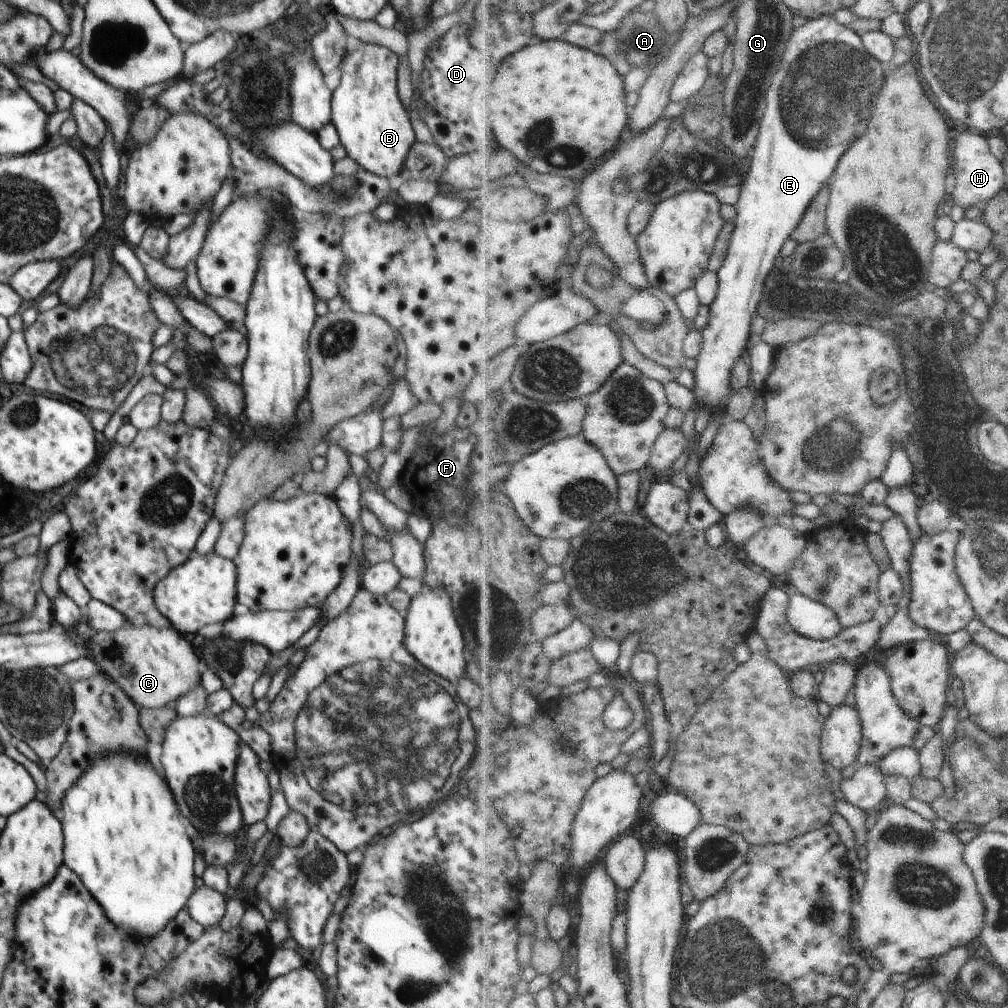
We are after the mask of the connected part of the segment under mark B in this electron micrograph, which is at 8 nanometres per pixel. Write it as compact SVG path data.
M364 43L362 46L358 46L356 50L349 50L348 54L344 56L344 60L342 60L342 76L340 76L340 84L332 91L332 100L331 100L331 123L335 126L340 144L344 146L347 152L347 156L355 160L360 167L364 168L368 172L372 174L381 176L381 177L390 177L393 175L399 175L402 172L402 168L404 168L404 160L406 160L406 156L408 156L408 152L410 152L410 148L416 144L416 137L414 136L414 129L412 128L412 124L410 124L410 116L409 110L404 108L404 104L402 104L402 100L400 100L400 96L398 96L398 88L397 88L397 69L399 64L399 57L395 52L392 52L389 48L384 47L383 45L375 45Z

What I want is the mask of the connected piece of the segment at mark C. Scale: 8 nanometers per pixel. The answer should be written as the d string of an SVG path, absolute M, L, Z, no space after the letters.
M127 624L114 632L91 632L89 656L139 708L174 706L180 696L201 685L203 665L183 634L167 628Z

